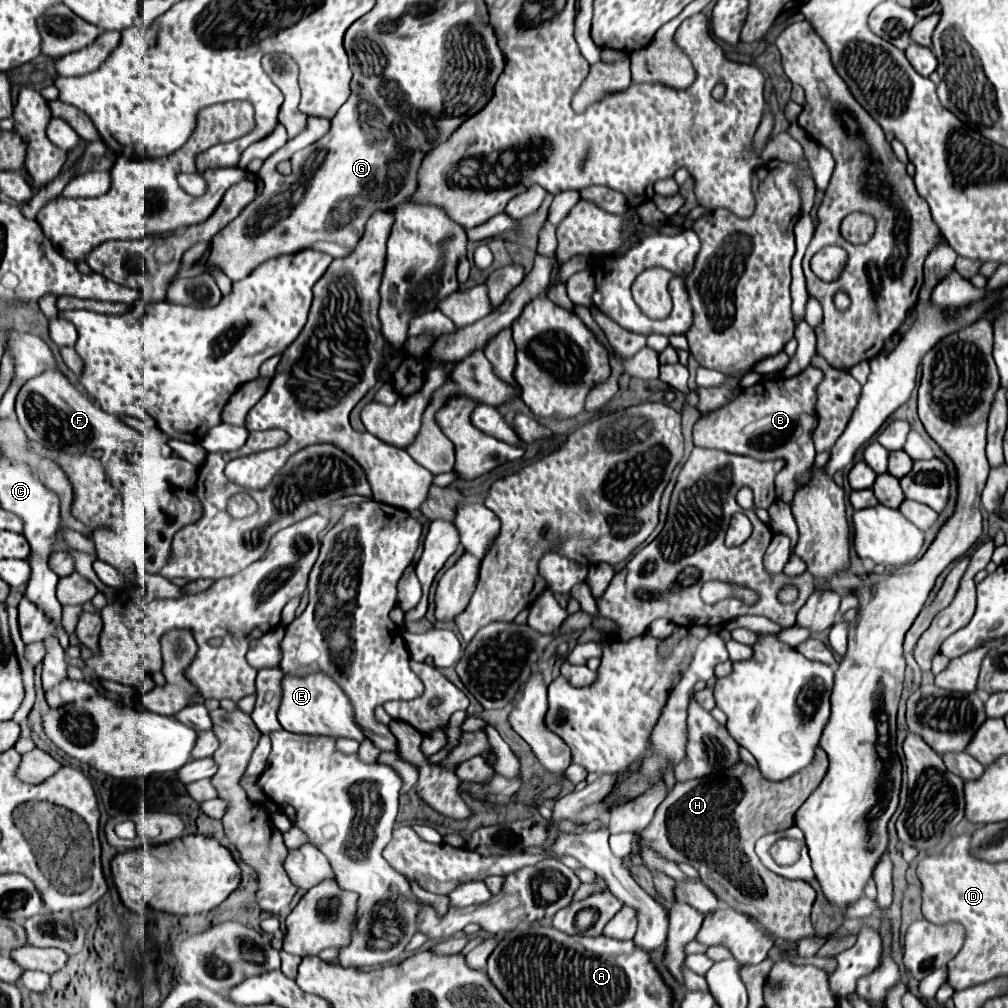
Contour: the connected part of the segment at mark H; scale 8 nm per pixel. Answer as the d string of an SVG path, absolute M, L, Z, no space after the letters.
M819 748L815 760L803 768L803 772L781 782L771 782L763 778L757 768L739 762L725 774L675 784L659 804L653 822L641 832L639 852L623 858L623 868L631 870L643 866L641 848L651 848L669 862L687 862L695 866L703 882L721 902L755 918L771 936L787 942L815 938L817 932L811 926L815 890L807 882L793 882L767 870L761 860L757 860L753 846L761 836L793 826L795 812L821 784L827 768L827 754Z

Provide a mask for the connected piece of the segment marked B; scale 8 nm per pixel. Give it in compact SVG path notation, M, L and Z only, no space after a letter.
M805 368L793 378L767 378L755 386L743 388L743 396L739 396L739 414L725 414L725 420L699 420L693 428L693 442L695 446L707 446L707 448L719 448L731 454L745 454L753 456L757 460L775 460L783 458L787 464L783 472L775 478L775 486L791 486L791 498L795 492L805 486L811 480L811 466L815 462L815 448L813 448L813 430L817 428L817 386L823 382L825 374L819 368Z

